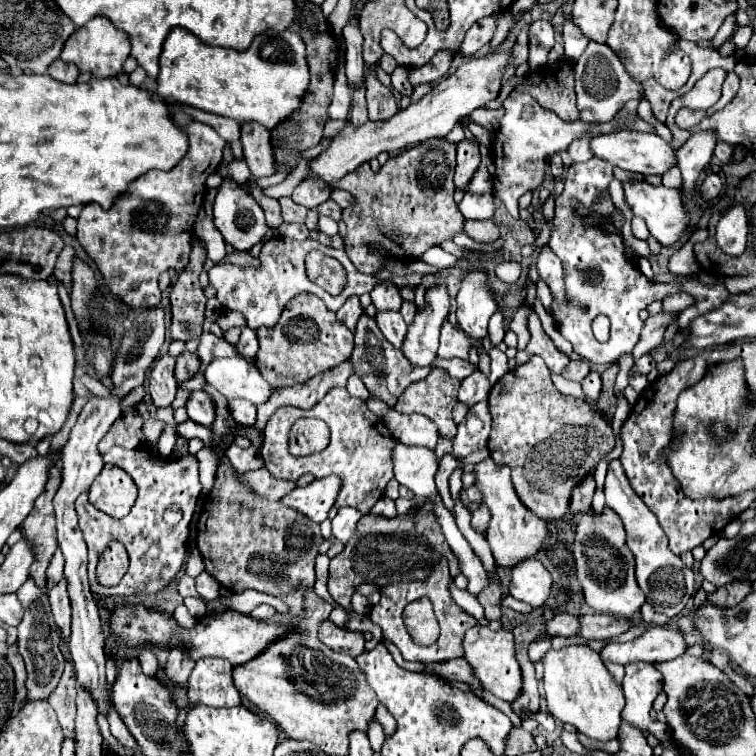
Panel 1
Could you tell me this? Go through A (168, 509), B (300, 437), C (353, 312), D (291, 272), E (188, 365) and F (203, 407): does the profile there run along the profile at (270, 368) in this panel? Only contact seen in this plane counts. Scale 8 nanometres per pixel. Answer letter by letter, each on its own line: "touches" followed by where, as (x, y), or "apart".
A: apart
B: apart
C: touches (343, 322)
D: touches (292, 298)
E: apart
F: apart

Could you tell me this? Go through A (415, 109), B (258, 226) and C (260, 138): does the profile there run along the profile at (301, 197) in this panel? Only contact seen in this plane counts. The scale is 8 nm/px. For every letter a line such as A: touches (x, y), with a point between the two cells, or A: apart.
A: touches (320, 180)
B: apart
C: apart

